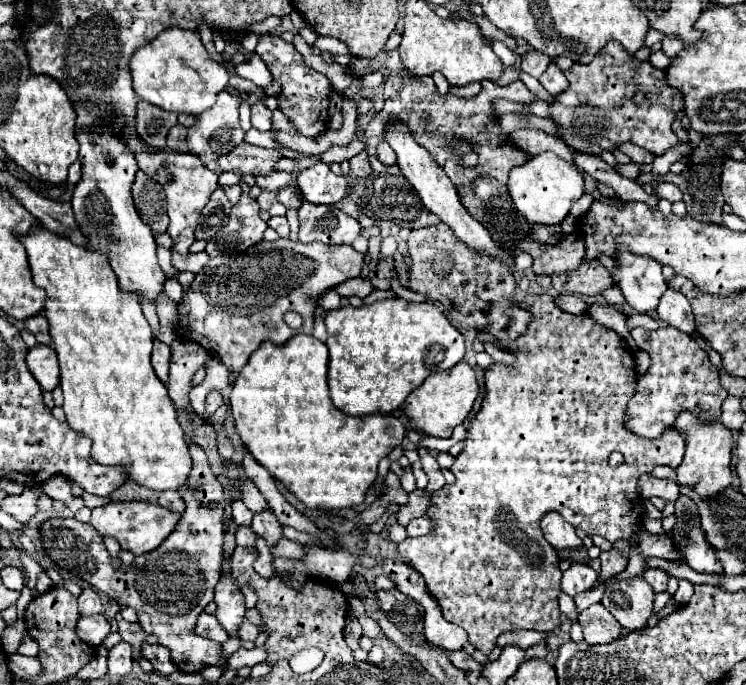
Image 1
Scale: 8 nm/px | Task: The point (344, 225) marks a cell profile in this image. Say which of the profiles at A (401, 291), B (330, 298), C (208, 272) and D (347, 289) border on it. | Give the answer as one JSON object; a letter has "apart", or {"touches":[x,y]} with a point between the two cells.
{"A":"apart","B":"apart","C":{"touches":[324,243]},"D":"apart"}

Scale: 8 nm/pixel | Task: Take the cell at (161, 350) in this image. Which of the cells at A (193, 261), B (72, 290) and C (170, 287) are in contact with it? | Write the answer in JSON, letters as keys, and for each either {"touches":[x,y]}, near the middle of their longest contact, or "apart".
{"A":"apart","B":{"touches":[153,367]},"C":"apart"}

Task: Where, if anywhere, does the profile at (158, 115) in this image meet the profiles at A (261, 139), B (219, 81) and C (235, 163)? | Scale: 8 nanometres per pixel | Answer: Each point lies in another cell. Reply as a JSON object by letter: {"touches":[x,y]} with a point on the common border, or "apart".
{"A":"apart","B":{"touches":[159,107]},"C":"apart"}

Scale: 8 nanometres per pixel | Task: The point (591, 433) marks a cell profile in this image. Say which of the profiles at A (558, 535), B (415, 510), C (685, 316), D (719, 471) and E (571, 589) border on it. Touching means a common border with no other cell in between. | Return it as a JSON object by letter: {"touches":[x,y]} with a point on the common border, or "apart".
{"A":{"touches":[542,531]},"B":{"touches":[429,504]},"C":"apart","D":{"touches":[684,447]},"E":{"touches":[560,581]}}

